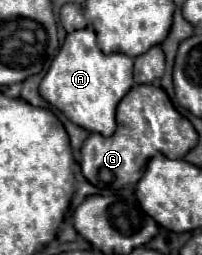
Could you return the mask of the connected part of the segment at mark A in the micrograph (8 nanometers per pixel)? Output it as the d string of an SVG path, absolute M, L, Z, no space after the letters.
M85 27L65 37L57 57L53 59L47 75L39 85L39 93L69 121L77 123L79 127L85 127L91 133L101 133L109 137L117 127L115 121L117 103L131 89L131 85L133 85L133 59L121 53L103 55L95 43L95 31L91 27Z

